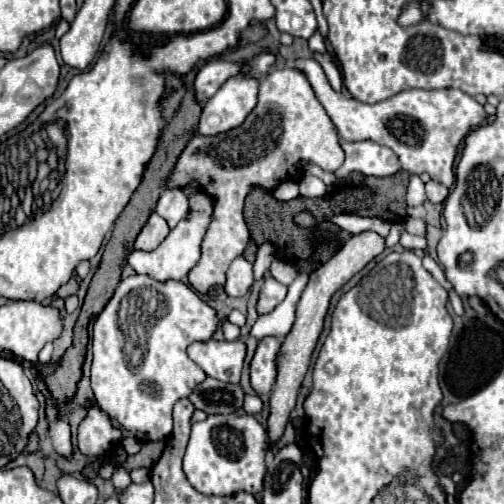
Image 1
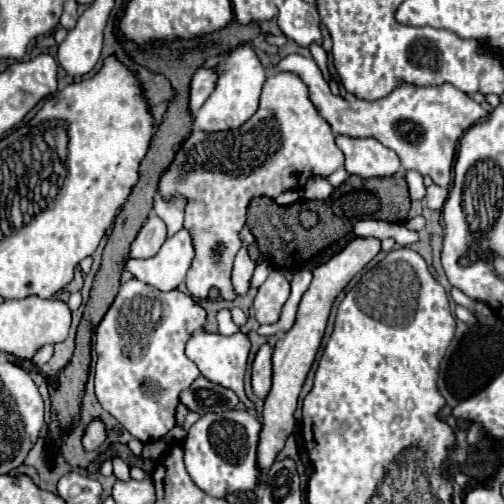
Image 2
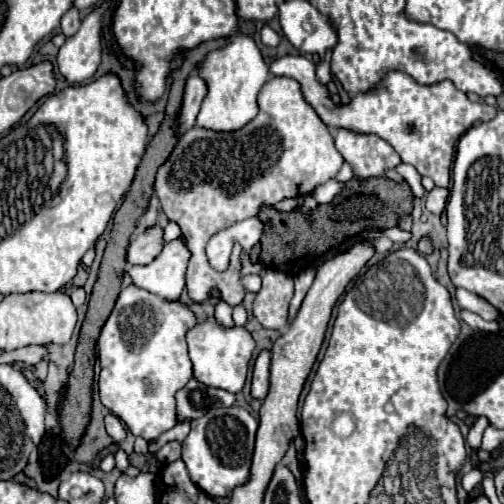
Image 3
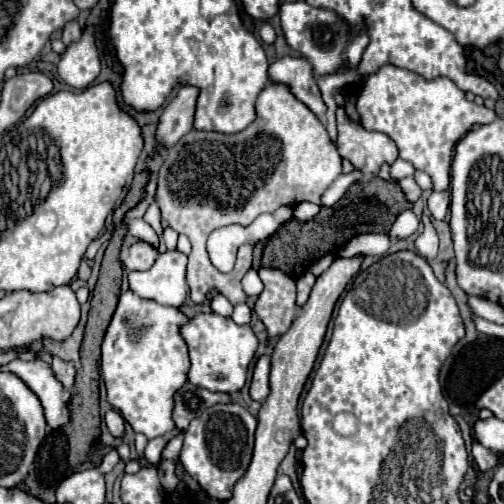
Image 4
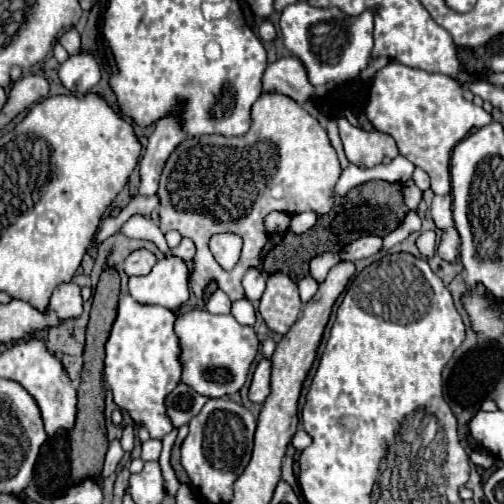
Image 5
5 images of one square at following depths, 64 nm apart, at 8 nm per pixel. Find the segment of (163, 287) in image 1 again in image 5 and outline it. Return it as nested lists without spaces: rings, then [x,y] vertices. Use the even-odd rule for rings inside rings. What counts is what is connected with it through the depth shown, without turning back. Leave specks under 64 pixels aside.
[[[130,294],[120,296],[118,314],[106,342],[104,380],[112,390],[114,404],[126,410],[136,428],[146,426],[150,438],[164,438],[174,426],[166,414],[166,396],[180,384],[180,340],[174,332],[176,314],[154,304],[140,304]]]

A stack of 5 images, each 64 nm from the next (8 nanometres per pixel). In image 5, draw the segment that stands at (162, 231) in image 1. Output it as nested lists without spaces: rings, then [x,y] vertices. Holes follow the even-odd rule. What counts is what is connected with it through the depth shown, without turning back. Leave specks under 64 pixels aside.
[[[140,248],[140,250],[134,250],[134,252],[124,260],[124,272],[126,272],[128,276],[148,274],[154,264],[156,264],[156,256],[154,256],[150,250]]]

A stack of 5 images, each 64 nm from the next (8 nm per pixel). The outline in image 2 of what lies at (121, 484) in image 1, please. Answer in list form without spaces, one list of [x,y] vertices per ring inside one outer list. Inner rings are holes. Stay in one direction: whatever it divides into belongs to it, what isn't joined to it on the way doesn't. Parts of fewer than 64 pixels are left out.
[[[114,458],[112,462],[114,462],[114,476],[116,476],[116,480],[128,482],[130,480],[130,474],[128,474],[130,466],[124,460],[120,460],[120,458]]]

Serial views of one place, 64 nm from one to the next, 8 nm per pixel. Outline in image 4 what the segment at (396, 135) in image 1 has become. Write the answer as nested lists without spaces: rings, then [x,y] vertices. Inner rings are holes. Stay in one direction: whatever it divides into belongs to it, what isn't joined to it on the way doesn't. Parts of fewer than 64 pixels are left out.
[[[284,56],[270,64],[268,76],[272,82],[282,82],[288,84],[294,92],[294,96],[304,102],[316,116],[326,114],[326,104],[322,100],[322,94],[316,86],[314,80],[314,70],[312,64],[306,58],[294,58],[294,56]],[[384,66],[364,82],[356,110],[360,114],[360,126],[390,136],[400,150],[400,158],[412,162],[416,170],[426,172],[436,184],[434,190],[448,190],[450,186],[450,164],[456,142],[472,126],[496,120],[492,108],[468,102],[452,80],[436,78],[424,82],[422,76],[396,66]]]

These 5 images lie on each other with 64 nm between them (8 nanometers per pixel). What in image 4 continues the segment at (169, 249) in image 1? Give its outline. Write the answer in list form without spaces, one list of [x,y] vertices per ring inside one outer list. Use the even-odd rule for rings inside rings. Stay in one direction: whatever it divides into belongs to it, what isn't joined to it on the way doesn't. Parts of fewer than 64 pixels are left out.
[[[178,250],[162,252],[152,268],[148,270],[130,270],[128,282],[130,290],[138,296],[156,300],[158,304],[166,306],[182,306],[184,298],[188,296],[186,284],[186,262],[188,256]]]

